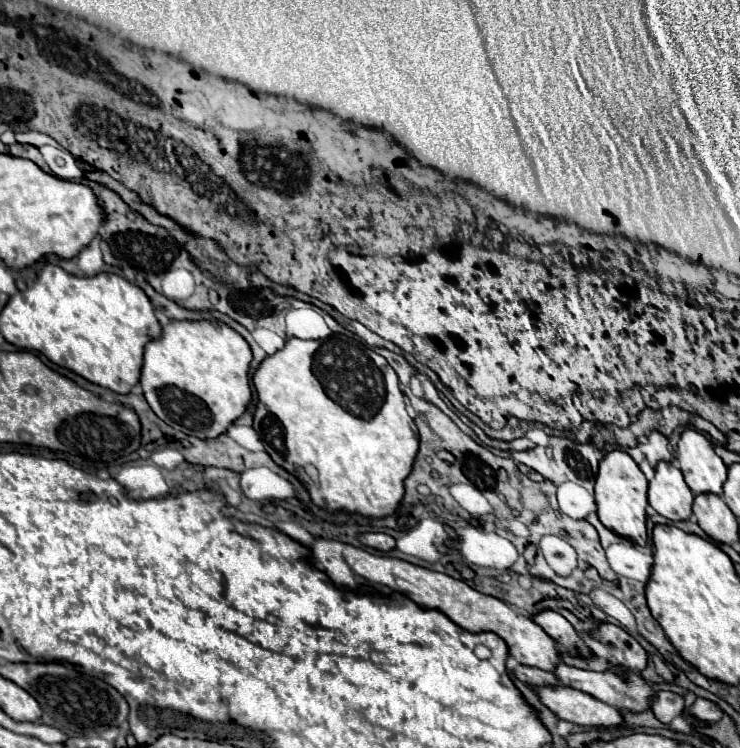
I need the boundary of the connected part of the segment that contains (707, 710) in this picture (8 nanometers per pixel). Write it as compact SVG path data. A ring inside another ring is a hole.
M697 698L695 704L691 706L691 714L693 714L697 720L701 720L701 722L717 722L717 720L721 720L723 710L721 710L715 702L711 702L711 700Z

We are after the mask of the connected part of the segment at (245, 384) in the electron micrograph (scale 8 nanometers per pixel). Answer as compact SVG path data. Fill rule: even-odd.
M169 320L161 338L145 346L139 384L151 410L175 430L197 438L217 438L237 420L249 400L249 364L253 360L249 344L223 322L217 320Z

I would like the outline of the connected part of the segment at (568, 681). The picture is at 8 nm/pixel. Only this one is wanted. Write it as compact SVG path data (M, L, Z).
M559 664L553 670L563 686L569 688L577 688L583 690L587 694L591 694L593 698L611 704L619 710L629 710L629 712L645 712L651 708L653 698L655 698L655 690L651 688L651 684L647 684L639 674L635 672L619 672L619 670L603 670L603 672L593 672L593 670L583 670L583 668L573 668L567 664Z

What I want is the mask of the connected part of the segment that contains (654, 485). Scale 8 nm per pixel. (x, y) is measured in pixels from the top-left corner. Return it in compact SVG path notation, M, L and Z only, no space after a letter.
M659 462L655 476L649 480L649 504L671 522L691 516L693 492L683 480L683 474L671 462Z

